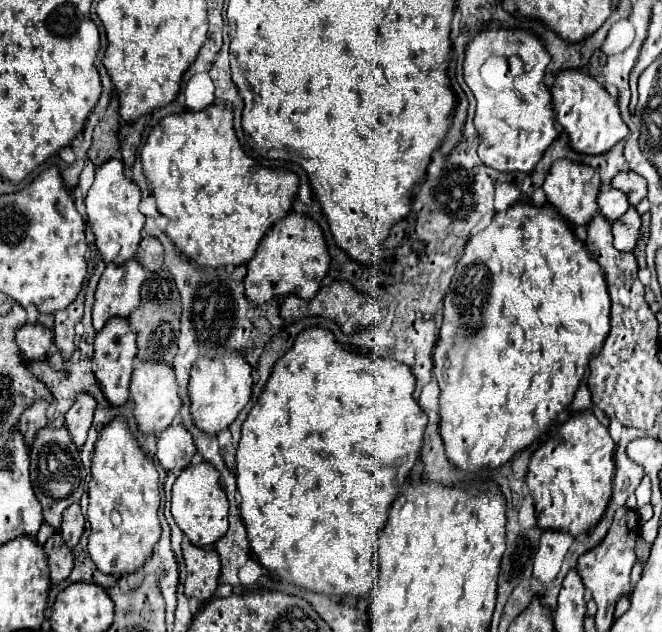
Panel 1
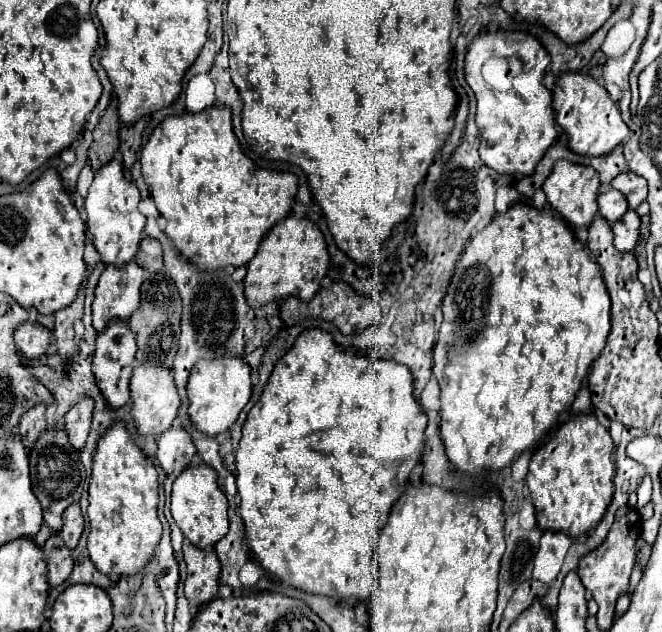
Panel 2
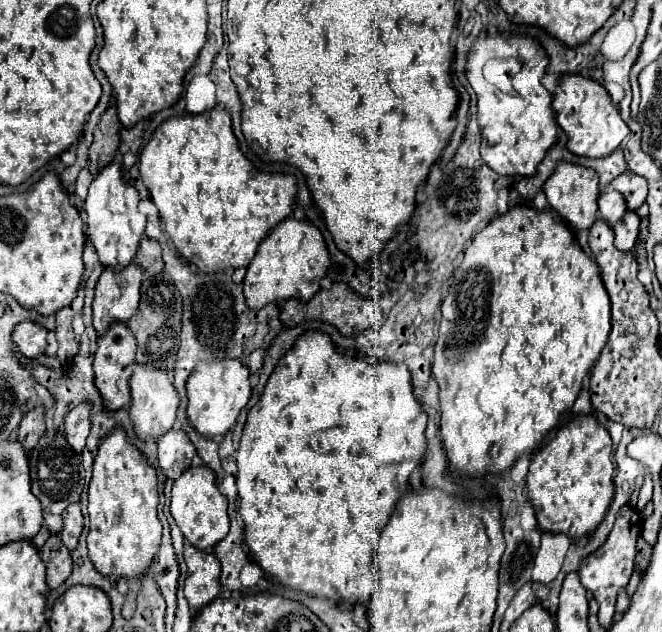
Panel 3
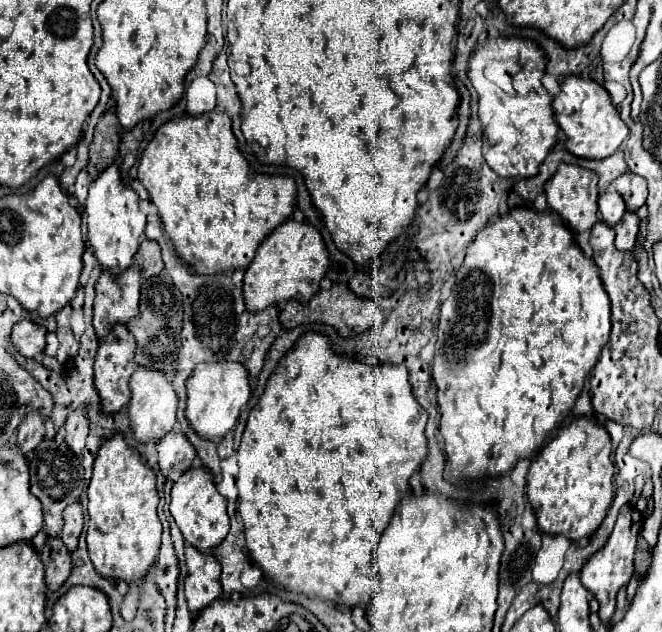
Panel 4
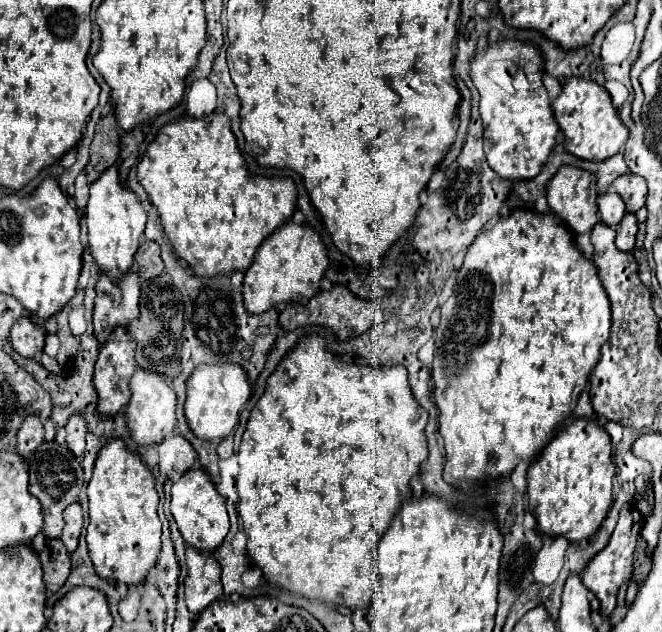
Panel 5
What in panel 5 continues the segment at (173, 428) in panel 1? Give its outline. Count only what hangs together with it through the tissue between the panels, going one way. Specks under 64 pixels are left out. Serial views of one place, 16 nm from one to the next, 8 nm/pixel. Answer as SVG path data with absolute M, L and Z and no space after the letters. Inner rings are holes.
M172 432L160 442L158 454L160 454L160 464L158 464L160 472L170 480L176 480L186 470L190 470L196 458L196 450L180 432Z

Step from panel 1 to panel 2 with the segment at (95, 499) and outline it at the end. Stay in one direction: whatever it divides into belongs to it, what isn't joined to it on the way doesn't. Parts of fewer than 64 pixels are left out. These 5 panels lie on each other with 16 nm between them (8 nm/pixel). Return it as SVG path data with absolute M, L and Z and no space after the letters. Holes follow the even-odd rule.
M122 420L106 428L96 444L88 500L88 552L96 568L106 576L130 576L140 572L152 558L162 536L162 524L158 520L158 472L154 462L136 446ZM114 512L120 514L120 524L112 522Z

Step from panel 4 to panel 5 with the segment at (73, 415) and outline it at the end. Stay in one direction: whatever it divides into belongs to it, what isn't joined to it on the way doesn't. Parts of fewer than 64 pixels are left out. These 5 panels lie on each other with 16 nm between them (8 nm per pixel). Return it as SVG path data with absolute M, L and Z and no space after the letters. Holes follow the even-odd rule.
M74 412L68 418L66 428L66 444L68 448L74 452L74 456L82 456L84 454L84 446L86 446L86 434L88 434L88 424L84 418L84 412Z

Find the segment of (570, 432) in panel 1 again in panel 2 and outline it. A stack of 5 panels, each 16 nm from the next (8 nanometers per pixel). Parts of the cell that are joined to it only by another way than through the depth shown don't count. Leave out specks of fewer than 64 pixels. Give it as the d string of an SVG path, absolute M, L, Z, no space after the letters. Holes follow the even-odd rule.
M592 412L574 414L572 420L558 426L552 436L532 454L526 486L530 490L536 520L542 530L580 536L596 528L602 520L614 492L614 442Z

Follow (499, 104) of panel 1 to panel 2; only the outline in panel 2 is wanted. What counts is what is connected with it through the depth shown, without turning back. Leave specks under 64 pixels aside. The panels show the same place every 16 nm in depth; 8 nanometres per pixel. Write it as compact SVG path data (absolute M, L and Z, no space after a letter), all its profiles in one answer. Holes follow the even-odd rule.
M484 30L472 40L466 52L464 76L472 92L476 94L476 126L480 128L480 158L486 166L500 174L532 174L542 160L548 146L556 140L556 120L552 108L552 94L542 84L550 56L546 48L528 32L520 30ZM492 56L516 56L524 64L524 88L514 86L514 92L494 92L482 80L480 68Z

